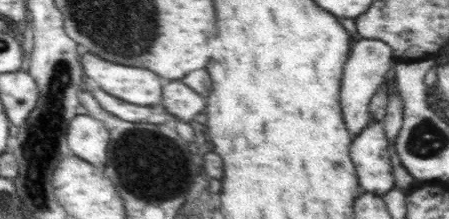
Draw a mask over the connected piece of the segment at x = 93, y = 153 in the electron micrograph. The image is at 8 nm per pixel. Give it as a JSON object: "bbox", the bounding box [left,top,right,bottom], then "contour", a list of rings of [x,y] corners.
{"bbox":[67,114,110,166],"contour":[[[77,114],[69,122],[67,140],[73,155],[85,158],[93,166],[105,166],[110,132],[100,120]]]}

